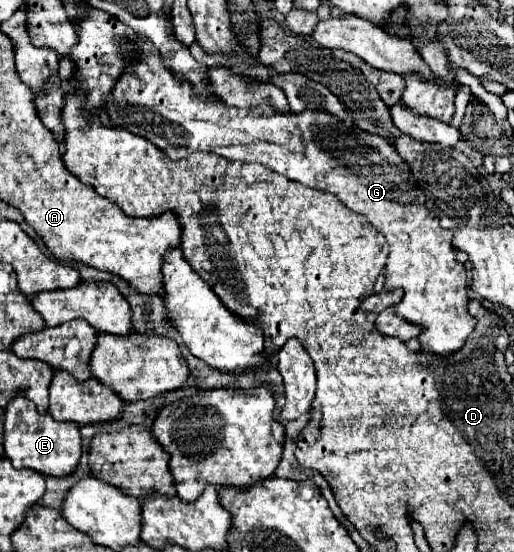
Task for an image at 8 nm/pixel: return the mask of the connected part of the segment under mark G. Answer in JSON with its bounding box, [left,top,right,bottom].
[106,39,476,355]

